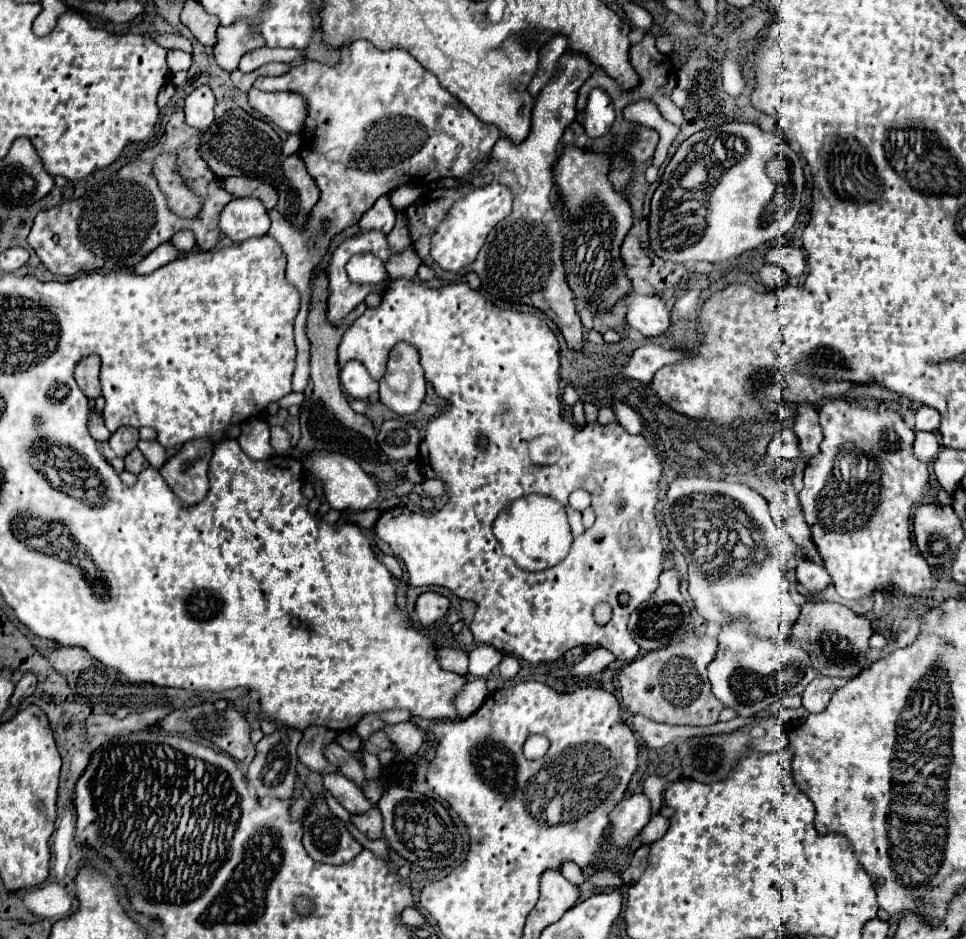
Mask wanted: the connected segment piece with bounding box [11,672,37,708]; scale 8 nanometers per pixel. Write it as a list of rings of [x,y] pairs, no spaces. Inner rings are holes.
[[[31,672],[23,674],[23,678],[17,682],[15,692],[13,692],[13,696],[11,696],[11,706],[15,708],[15,706],[21,704],[21,700],[25,700],[27,696],[31,696],[31,694],[35,692],[35,686],[37,686],[35,674],[31,674]]]

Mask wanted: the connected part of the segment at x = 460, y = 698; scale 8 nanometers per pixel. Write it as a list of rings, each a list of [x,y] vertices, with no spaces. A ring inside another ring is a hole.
[[[475,678],[475,680],[469,680],[465,684],[465,688],[461,688],[461,692],[455,696],[455,708],[457,708],[457,714],[461,718],[467,718],[471,716],[481,704],[483,700],[487,698],[489,690],[487,690],[487,684],[483,678]]]

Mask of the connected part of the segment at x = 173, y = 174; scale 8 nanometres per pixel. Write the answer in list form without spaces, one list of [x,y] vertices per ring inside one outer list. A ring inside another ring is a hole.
[[[159,154],[153,160],[153,172],[155,172],[159,188],[167,196],[169,208],[173,208],[177,216],[193,218],[201,212],[203,200],[201,196],[195,196],[195,192],[187,188],[187,182],[177,172],[177,162],[173,154]]]

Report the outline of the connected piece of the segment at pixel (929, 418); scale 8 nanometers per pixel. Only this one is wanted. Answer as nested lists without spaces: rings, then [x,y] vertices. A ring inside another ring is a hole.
[[[921,406],[915,414],[915,430],[937,432],[939,430],[939,412],[929,406]]]

